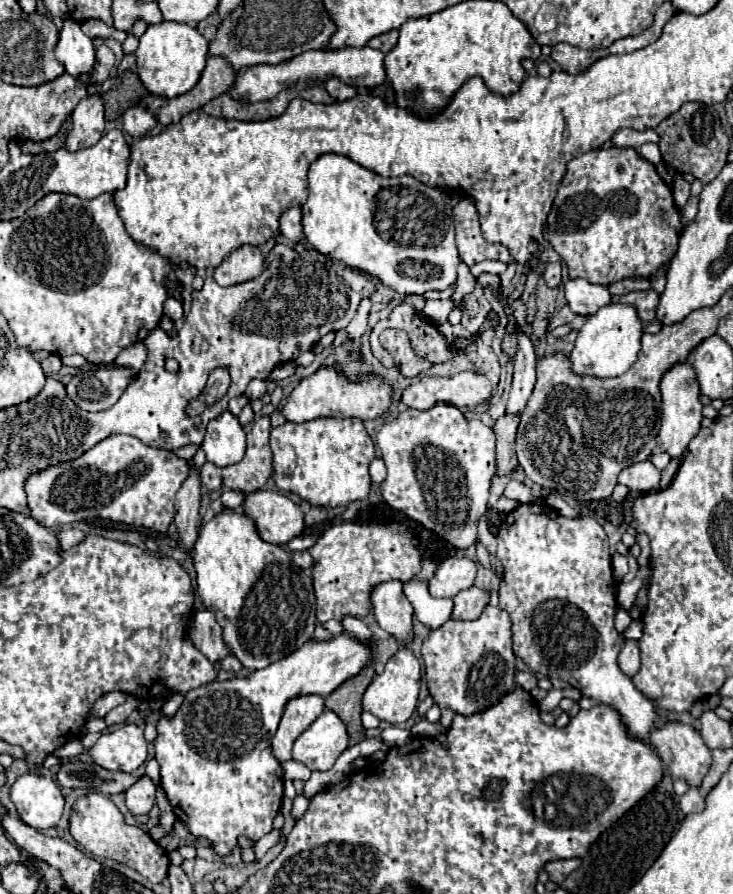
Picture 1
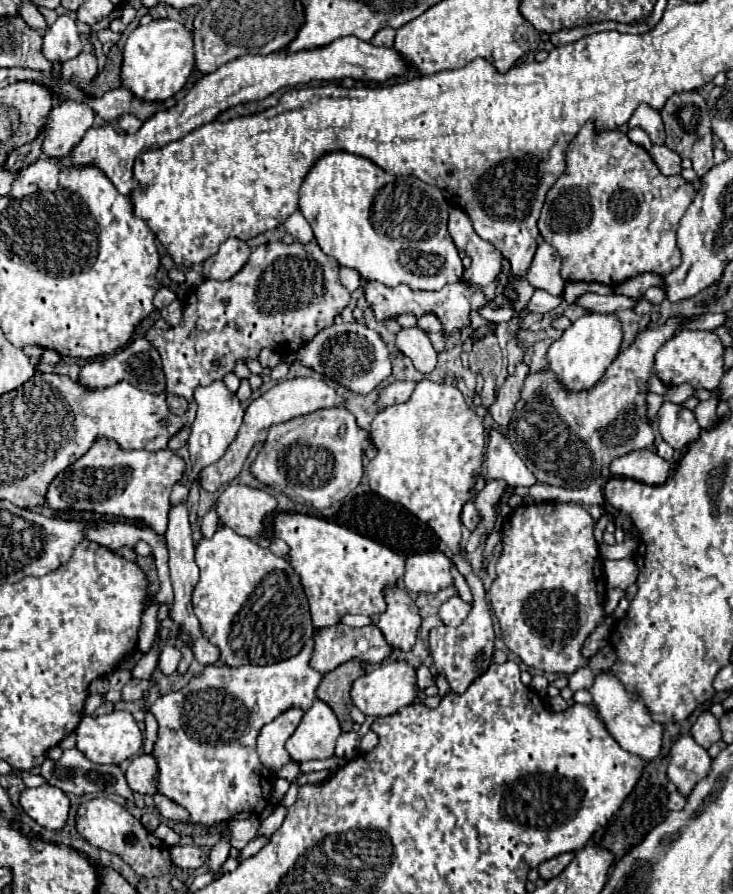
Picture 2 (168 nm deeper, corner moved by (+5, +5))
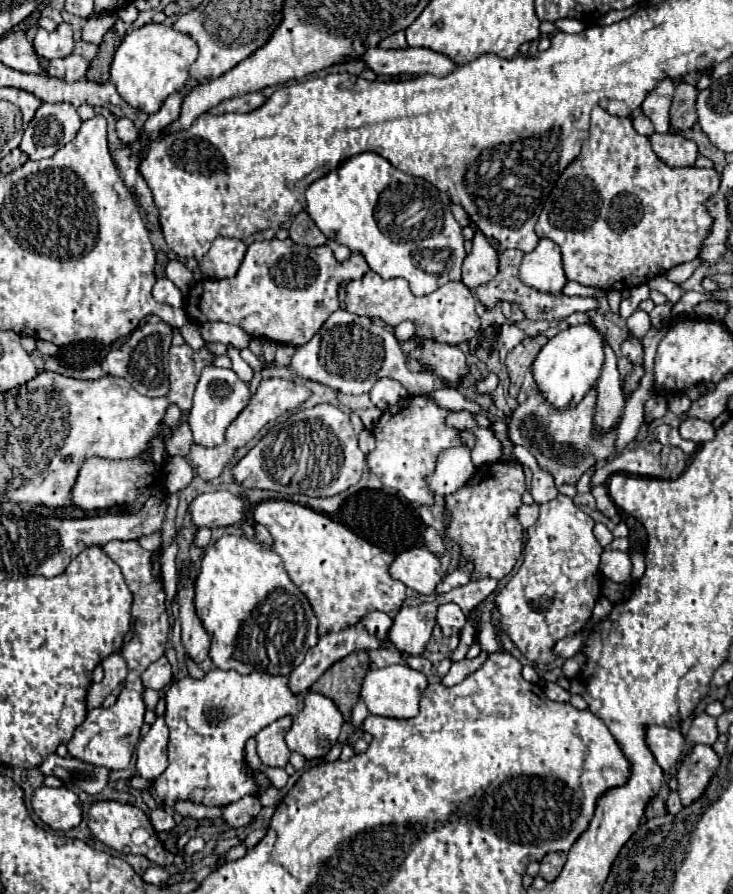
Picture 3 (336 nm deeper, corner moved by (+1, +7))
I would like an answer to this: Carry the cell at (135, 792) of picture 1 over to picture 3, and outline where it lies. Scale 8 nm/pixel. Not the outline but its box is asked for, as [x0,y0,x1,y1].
[136,717,168,781]

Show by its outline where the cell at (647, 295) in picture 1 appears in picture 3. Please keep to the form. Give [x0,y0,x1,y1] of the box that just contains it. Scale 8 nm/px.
[474,249,600,319]

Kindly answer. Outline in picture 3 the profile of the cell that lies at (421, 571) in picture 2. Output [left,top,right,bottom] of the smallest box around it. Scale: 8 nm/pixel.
[390,547,442,595]

